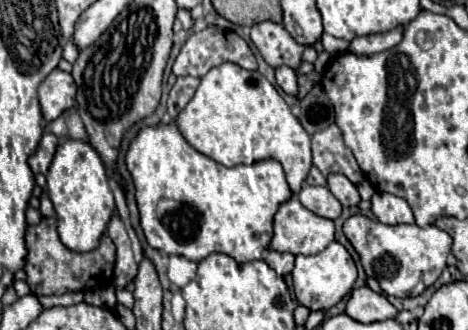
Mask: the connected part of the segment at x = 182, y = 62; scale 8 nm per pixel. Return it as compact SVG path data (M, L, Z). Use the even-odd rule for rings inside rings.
M208 26L206 30L202 32L194 32L186 42L184 46L180 48L180 54L178 58L174 60L174 66L172 66L172 72L176 76L196 76L196 78L202 78L208 70L224 64L224 62L232 62L232 64L238 64L246 70L254 70L254 54L250 50L250 46L236 34L236 32L230 32L230 30L222 30L218 26Z

